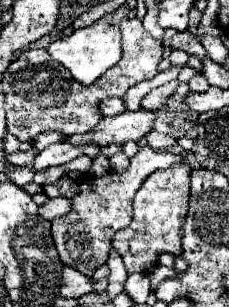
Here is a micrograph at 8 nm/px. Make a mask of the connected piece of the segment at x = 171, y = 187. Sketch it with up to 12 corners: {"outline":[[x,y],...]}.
{"outline":[[185,161],[153,171],[111,243],[129,275],[181,253]]}

